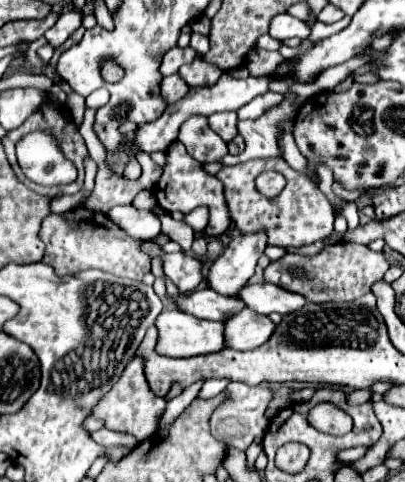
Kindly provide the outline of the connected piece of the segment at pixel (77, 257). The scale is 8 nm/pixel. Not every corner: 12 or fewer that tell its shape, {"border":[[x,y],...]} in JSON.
{"border":[[76,207],[42,221],[42,261],[58,275],[100,269],[142,281],[166,233],[132,237]]}

